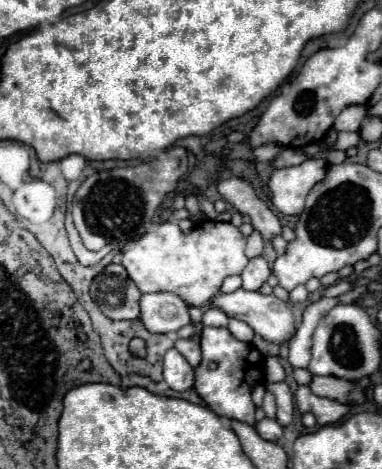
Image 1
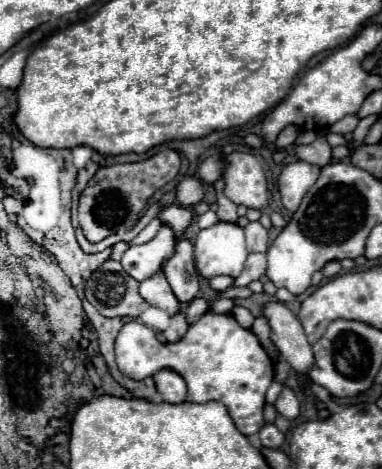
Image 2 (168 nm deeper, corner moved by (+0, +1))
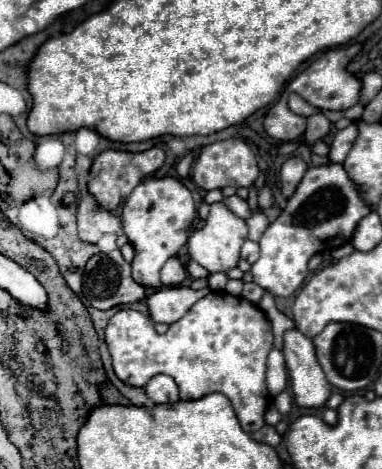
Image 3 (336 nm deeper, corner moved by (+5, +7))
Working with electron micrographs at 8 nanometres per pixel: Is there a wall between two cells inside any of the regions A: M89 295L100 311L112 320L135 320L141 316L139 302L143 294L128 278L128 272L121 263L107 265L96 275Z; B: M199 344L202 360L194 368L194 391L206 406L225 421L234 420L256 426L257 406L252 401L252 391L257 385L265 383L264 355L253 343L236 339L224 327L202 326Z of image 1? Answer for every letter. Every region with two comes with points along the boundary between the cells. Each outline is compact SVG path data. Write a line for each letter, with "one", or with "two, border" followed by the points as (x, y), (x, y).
A: one
B: one

